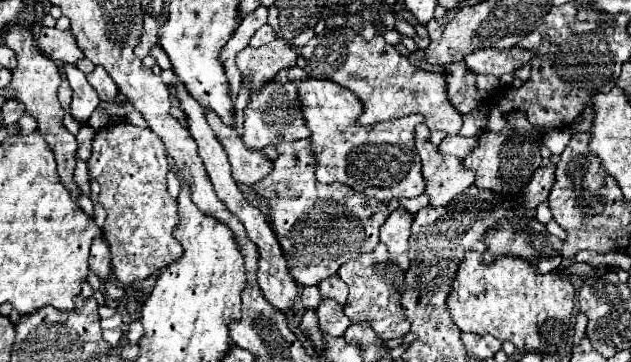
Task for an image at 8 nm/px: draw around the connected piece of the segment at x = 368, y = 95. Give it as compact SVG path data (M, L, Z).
M336 29L314 35L308 45L300 49L306 61L304 71L316 79L332 79L334 83L350 89L364 105L364 115L358 123L372 125L380 121L394 121L404 115L420 113L430 131L444 131L456 135L462 127L462 115L446 99L446 81L442 73L422 71L414 67L382 37L364 41L352 29Z

